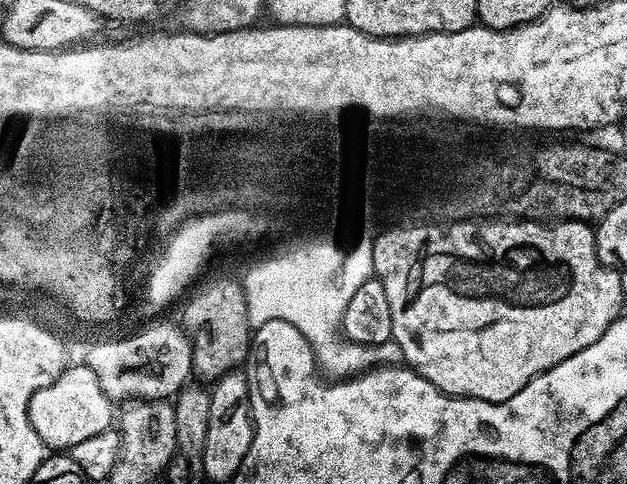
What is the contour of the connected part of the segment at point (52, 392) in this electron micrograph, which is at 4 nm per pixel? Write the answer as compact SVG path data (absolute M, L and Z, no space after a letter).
M75 364L68 365L67 369L63 371L63 375L57 380L53 380L53 384L49 384L45 388L41 388L33 394L29 400L29 422L33 424L33 432L37 432L37 436L41 436L41 440L48 448L55 452L70 452L77 444L81 444L81 440L89 440L89 436L97 436L97 432L105 432L106 430L112 429L113 426L113 414L111 418L111 409L113 409L113 403L109 396L105 396L105 392L101 392L101 384L97 380L97 376L94 372L88 368L85 364Z

